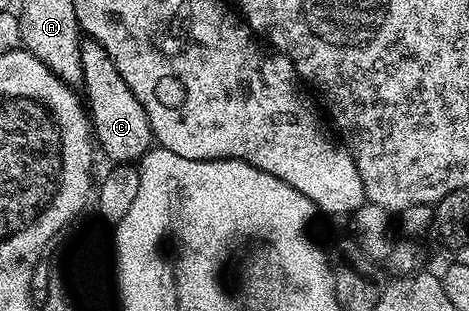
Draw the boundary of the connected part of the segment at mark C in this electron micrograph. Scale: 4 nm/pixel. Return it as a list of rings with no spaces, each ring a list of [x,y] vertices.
[[[85,37],[81,44],[82,94],[86,99],[86,109],[90,115],[95,145],[109,158],[112,164],[136,164],[153,149],[154,139],[146,108],[138,104],[138,96],[130,92],[126,80],[118,76],[114,60],[95,40]]]

